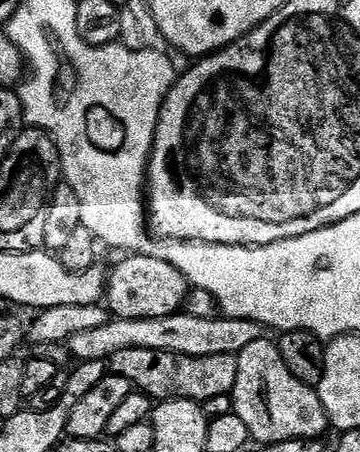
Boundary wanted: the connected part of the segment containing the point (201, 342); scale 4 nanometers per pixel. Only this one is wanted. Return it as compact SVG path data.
M187 312L151 318L150 320L126 320L113 317L102 328L90 328L90 332L78 332L69 338L66 349L76 357L77 363L104 362L126 348L154 348L158 352L174 352L191 358L202 356L238 355L242 348L266 337L265 327L250 320L238 320L218 316L214 320L198 320Z

